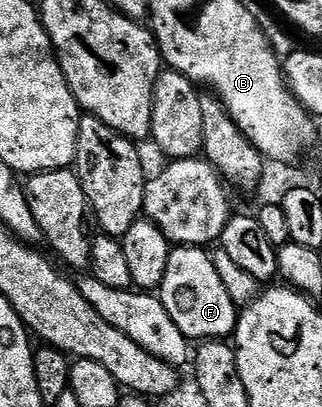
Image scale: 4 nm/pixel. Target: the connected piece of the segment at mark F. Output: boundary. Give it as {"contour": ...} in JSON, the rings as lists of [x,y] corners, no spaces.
{"contour":[[[172,246],[169,265],[165,269],[163,284],[157,288],[157,294],[169,317],[173,317],[177,329],[185,333],[188,341],[227,341],[234,336],[241,311],[233,297],[229,297],[210,250]]]}

